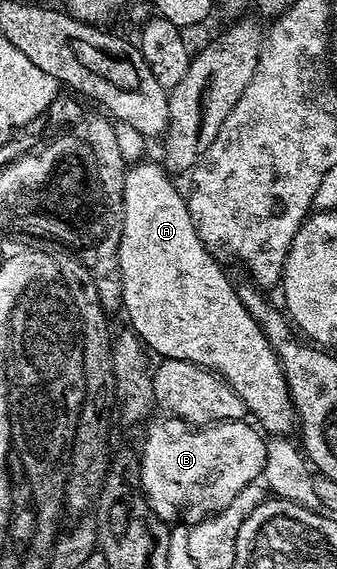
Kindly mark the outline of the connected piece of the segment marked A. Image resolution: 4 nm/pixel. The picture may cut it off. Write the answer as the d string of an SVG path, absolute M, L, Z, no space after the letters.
M134 162L126 170L119 204L122 215L119 216L121 240L117 260L121 270L121 303L123 315L129 318L128 326L154 356L187 361L220 375L244 401L246 412L258 419L256 422L262 432L288 436L289 430L295 427L295 412L279 357L265 339L261 326L247 313L237 296L235 283L225 276L224 269L217 264L220 262L199 237L191 221L186 196L182 192L180 195L169 180L172 179L170 172L160 162L145 162Z

